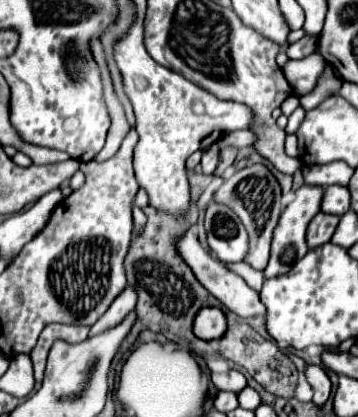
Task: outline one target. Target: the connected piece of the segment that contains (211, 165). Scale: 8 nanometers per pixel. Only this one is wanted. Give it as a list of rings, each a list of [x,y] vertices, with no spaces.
[[[212,145],[212,147],[208,147],[206,151],[204,151],[204,155],[202,155],[202,171],[206,173],[206,175],[212,175],[214,173],[214,169],[216,169],[216,165],[218,165],[218,145]]]

